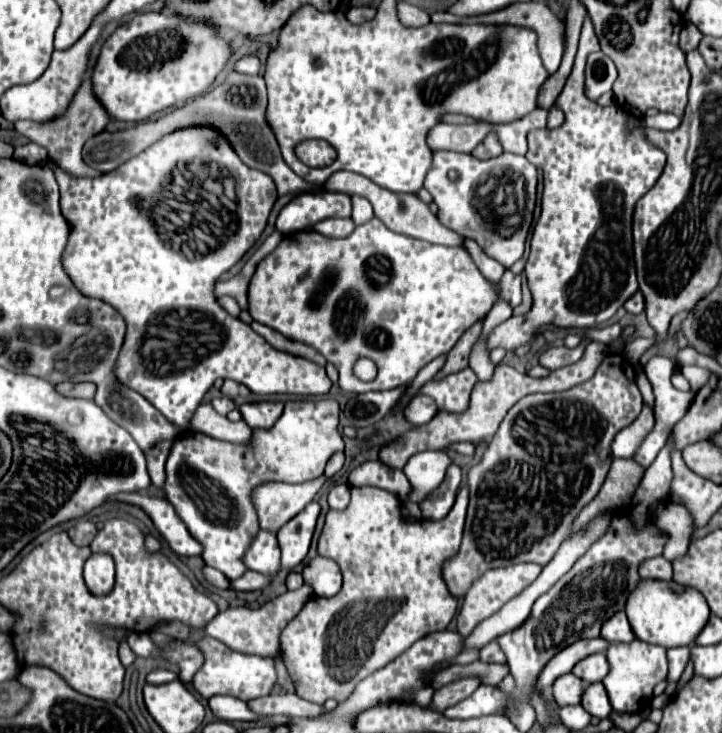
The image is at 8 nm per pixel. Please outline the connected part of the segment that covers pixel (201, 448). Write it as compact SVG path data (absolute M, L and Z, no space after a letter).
M330 398L288 400L276 424L268 430L254 428L248 444L222 442L196 432L188 432L176 438L166 460L166 500L174 506L176 514L186 524L188 532L202 544L200 556L208 566L220 570L228 580L236 580L248 570L244 564L244 554L260 530L258 514L252 504L252 490L266 482L302 484L314 480L318 474L324 474L328 458L334 452L344 450L344 440L342 434L338 432L338 414L339 405Z

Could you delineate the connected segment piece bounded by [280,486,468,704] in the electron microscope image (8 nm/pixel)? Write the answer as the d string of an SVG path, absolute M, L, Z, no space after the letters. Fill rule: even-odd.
M354 486L352 500L346 510L328 510L326 524L318 540L318 554L340 562L344 584L342 590L332 598L310 596L304 608L288 622L282 632L282 652L286 668L296 680L298 696L314 704L324 704L328 698L342 702L354 692L360 680L398 658L416 640L424 638L426 634L446 630L456 614L458 602L446 588L442 564L456 556L460 548L466 506L468 488L464 486L456 496L456 504L442 520L410 522L402 516L402 500L396 494L374 486Z

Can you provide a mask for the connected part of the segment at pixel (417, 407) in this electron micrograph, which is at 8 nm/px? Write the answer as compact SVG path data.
M418 394L414 396L414 400L410 400L410 404L404 410L404 416L408 422L430 422L434 418L434 414L438 412L436 402L430 396Z

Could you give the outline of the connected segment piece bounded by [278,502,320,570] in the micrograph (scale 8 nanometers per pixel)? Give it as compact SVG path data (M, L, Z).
M310 502L300 514L280 528L278 544L282 550L282 570L294 570L306 558L318 514L318 502Z

